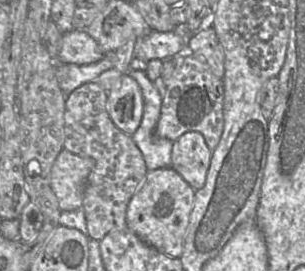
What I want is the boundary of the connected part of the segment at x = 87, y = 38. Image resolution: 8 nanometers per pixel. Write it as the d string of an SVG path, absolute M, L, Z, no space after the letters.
M73 29L60 41L58 59L61 63L89 65L103 59L105 54L96 41L86 32Z

